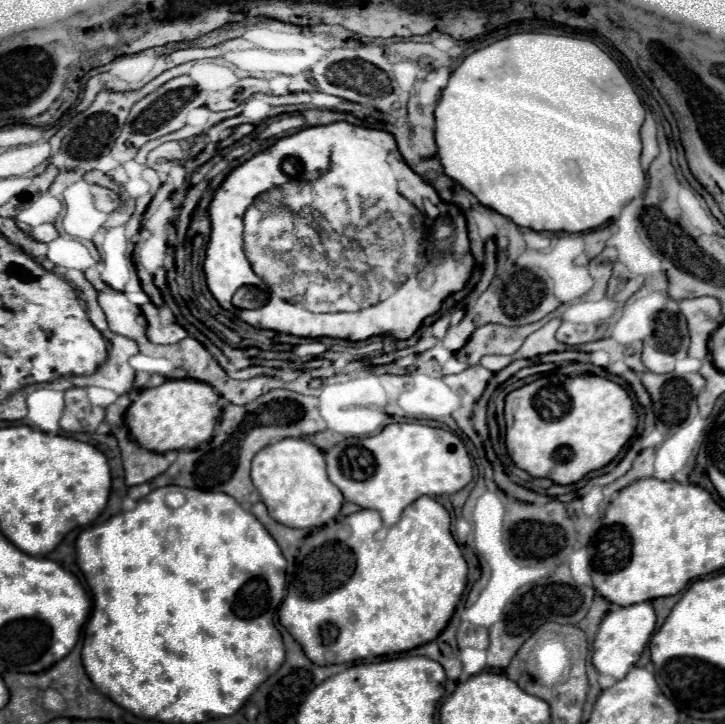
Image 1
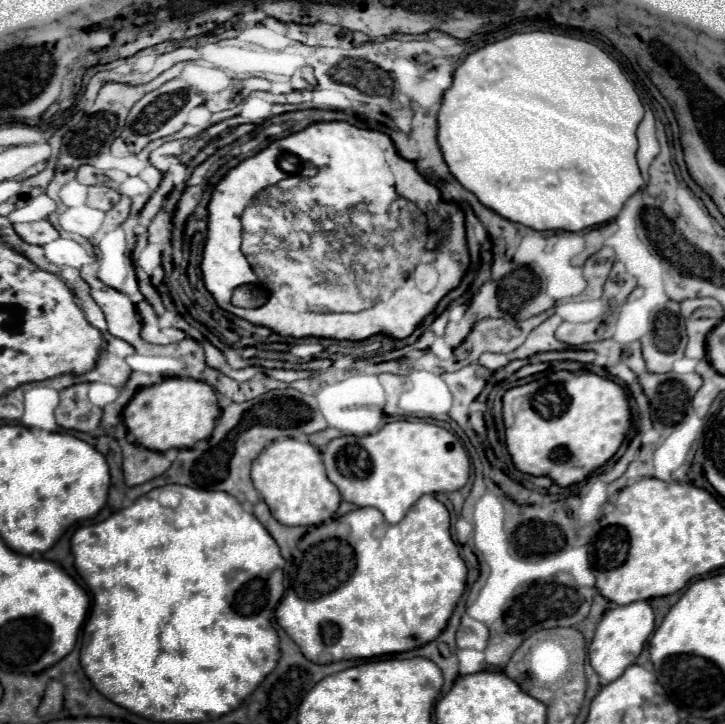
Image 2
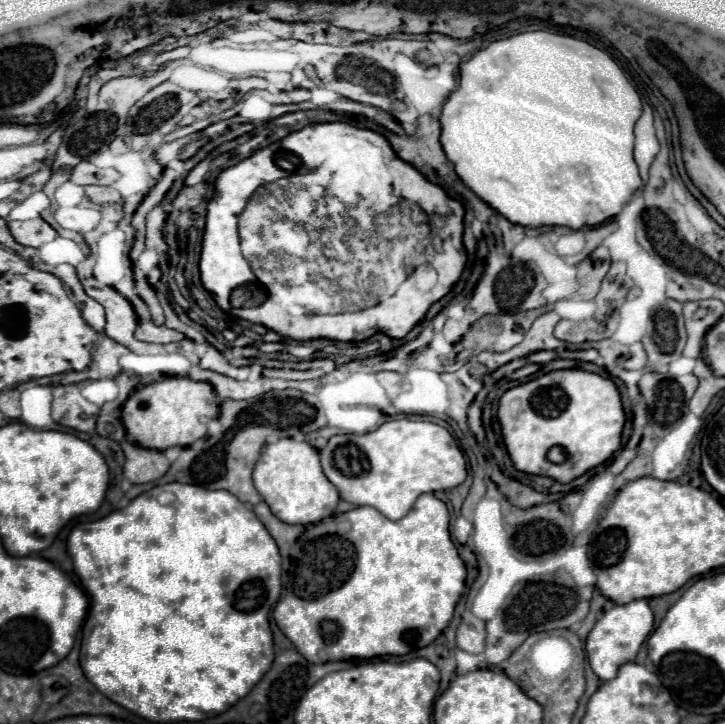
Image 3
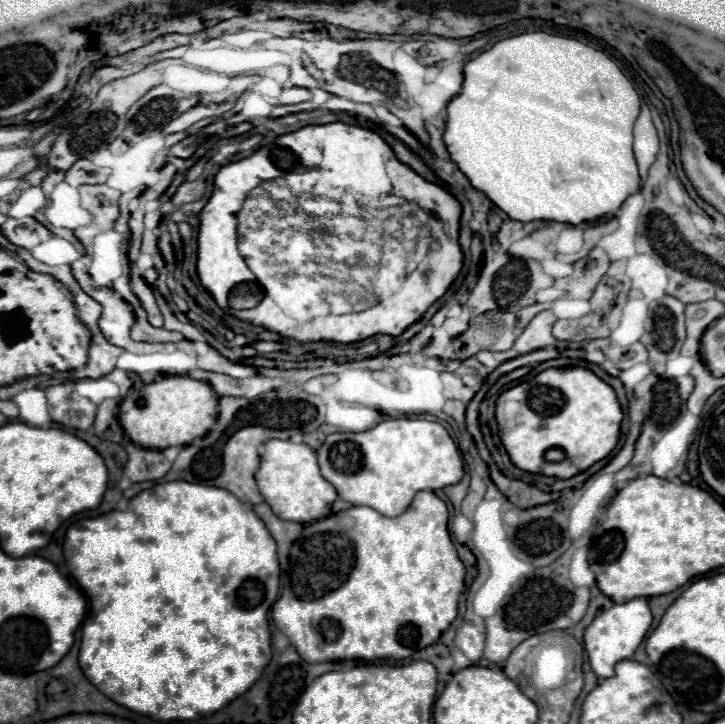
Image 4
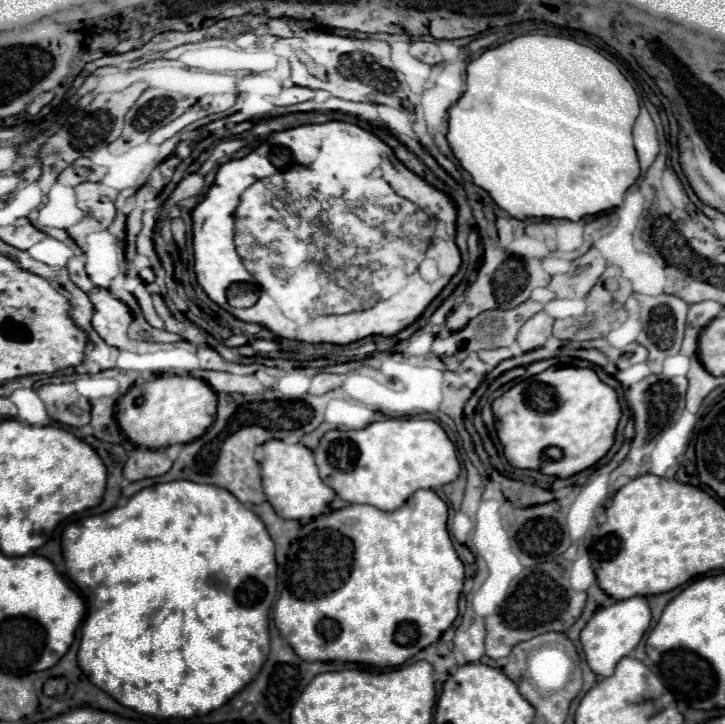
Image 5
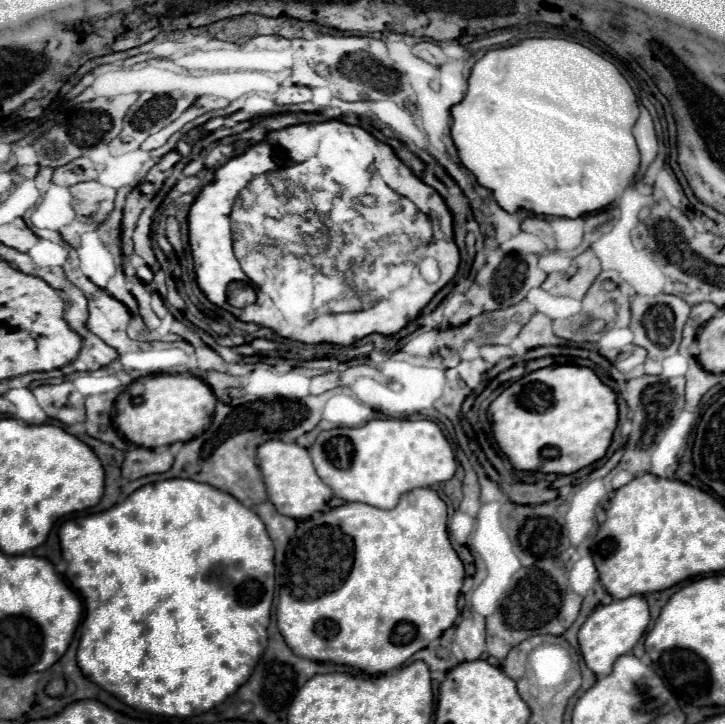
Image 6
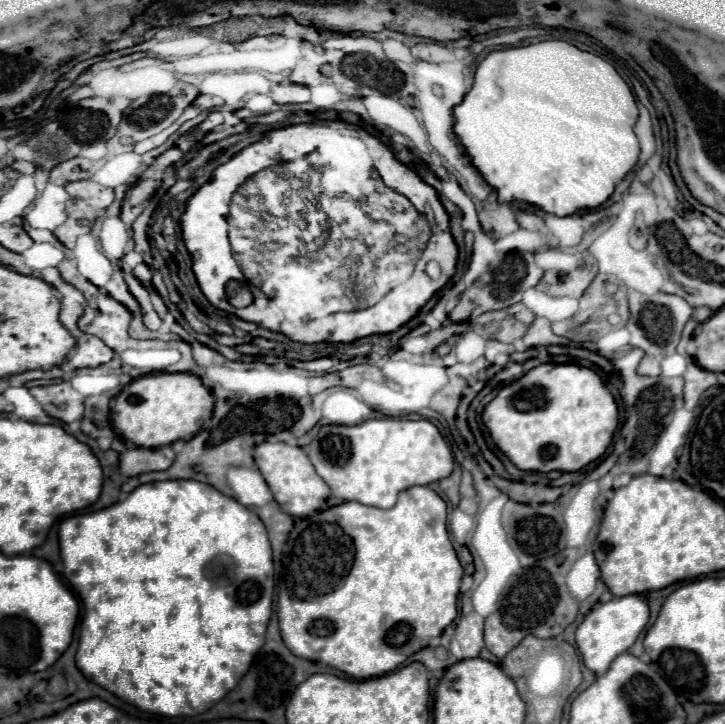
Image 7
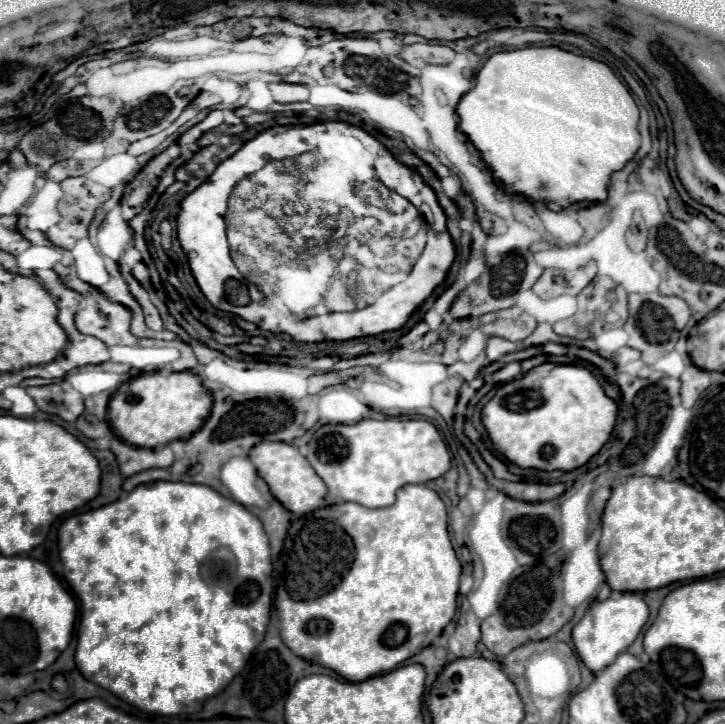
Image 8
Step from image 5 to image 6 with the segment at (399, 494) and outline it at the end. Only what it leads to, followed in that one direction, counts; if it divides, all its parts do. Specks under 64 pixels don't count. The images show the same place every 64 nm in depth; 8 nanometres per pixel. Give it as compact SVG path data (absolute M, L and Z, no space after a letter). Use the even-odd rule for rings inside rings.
M370 420L360 428L332 428L320 432L316 442L308 448L310 458L318 476L328 484L334 496L342 498L344 502L362 502L376 508L394 508L398 498L412 488L426 488L440 482L446 482L456 472L454 452L440 432L440 428L432 420Z

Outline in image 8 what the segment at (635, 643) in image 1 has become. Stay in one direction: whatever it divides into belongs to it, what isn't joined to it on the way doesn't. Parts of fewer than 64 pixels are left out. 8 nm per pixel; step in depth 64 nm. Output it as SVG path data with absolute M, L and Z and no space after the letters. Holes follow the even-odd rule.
M616 592L602 602L598 600L592 602L584 618L572 628L572 640L584 666L592 672L604 670L608 664L612 664L612 660L620 652L624 652L636 640L646 620L648 620L648 606L640 594Z

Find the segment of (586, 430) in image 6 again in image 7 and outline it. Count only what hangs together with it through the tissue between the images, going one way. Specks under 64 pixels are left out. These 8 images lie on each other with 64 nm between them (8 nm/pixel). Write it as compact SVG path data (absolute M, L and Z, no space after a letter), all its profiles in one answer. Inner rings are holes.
M540 364L504 386L484 408L482 420L496 446L520 470L576 472L606 452L618 426L618 408L594 370L576 364Z

